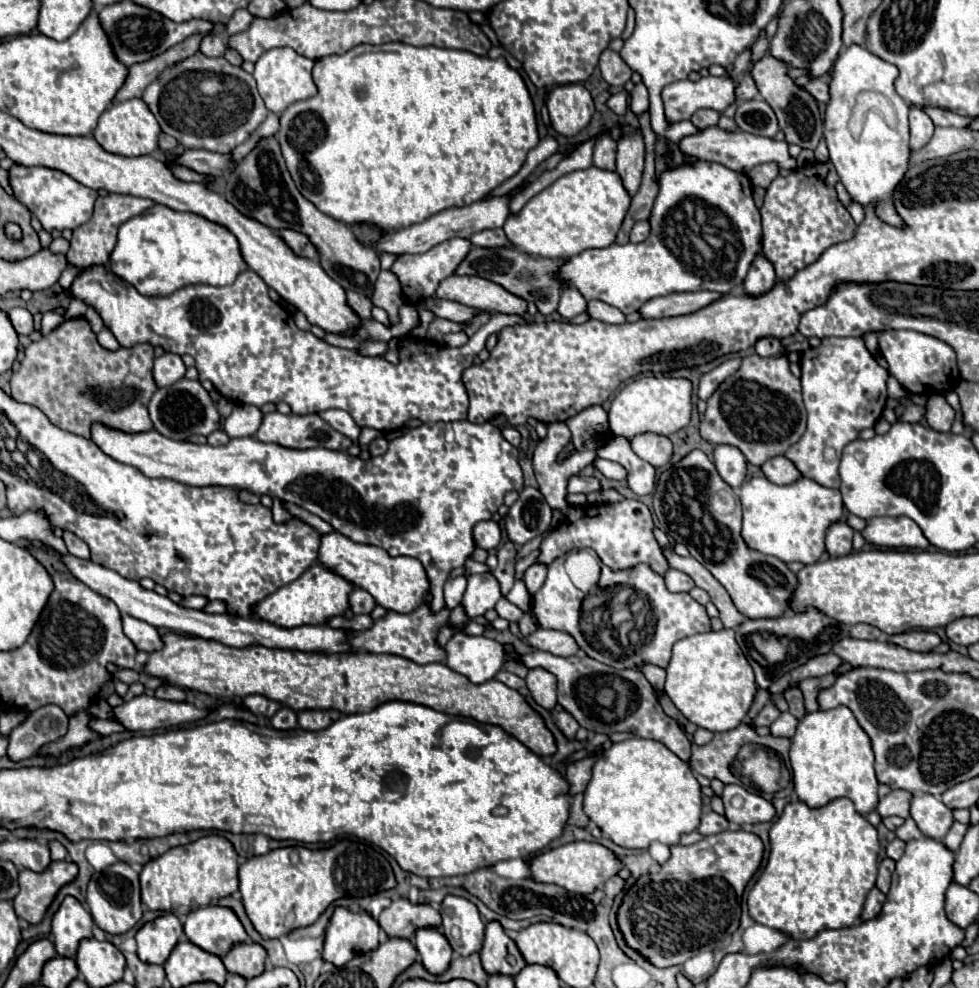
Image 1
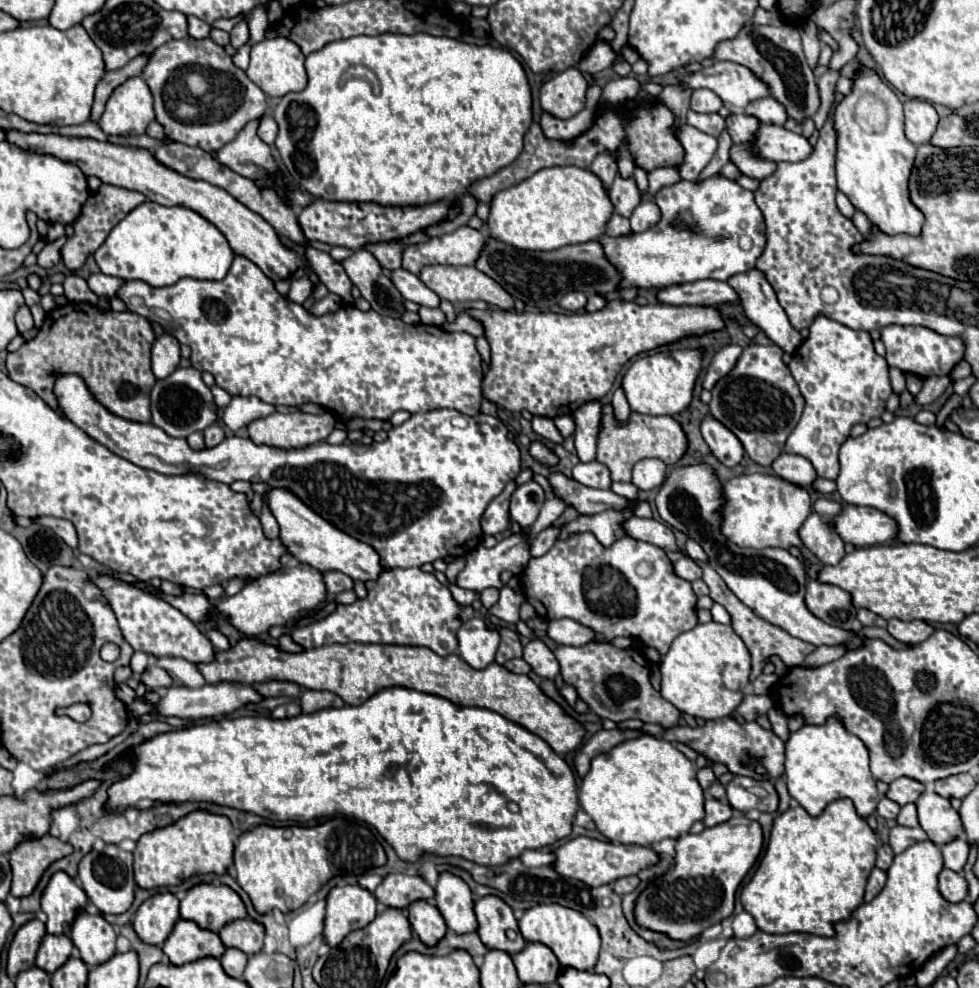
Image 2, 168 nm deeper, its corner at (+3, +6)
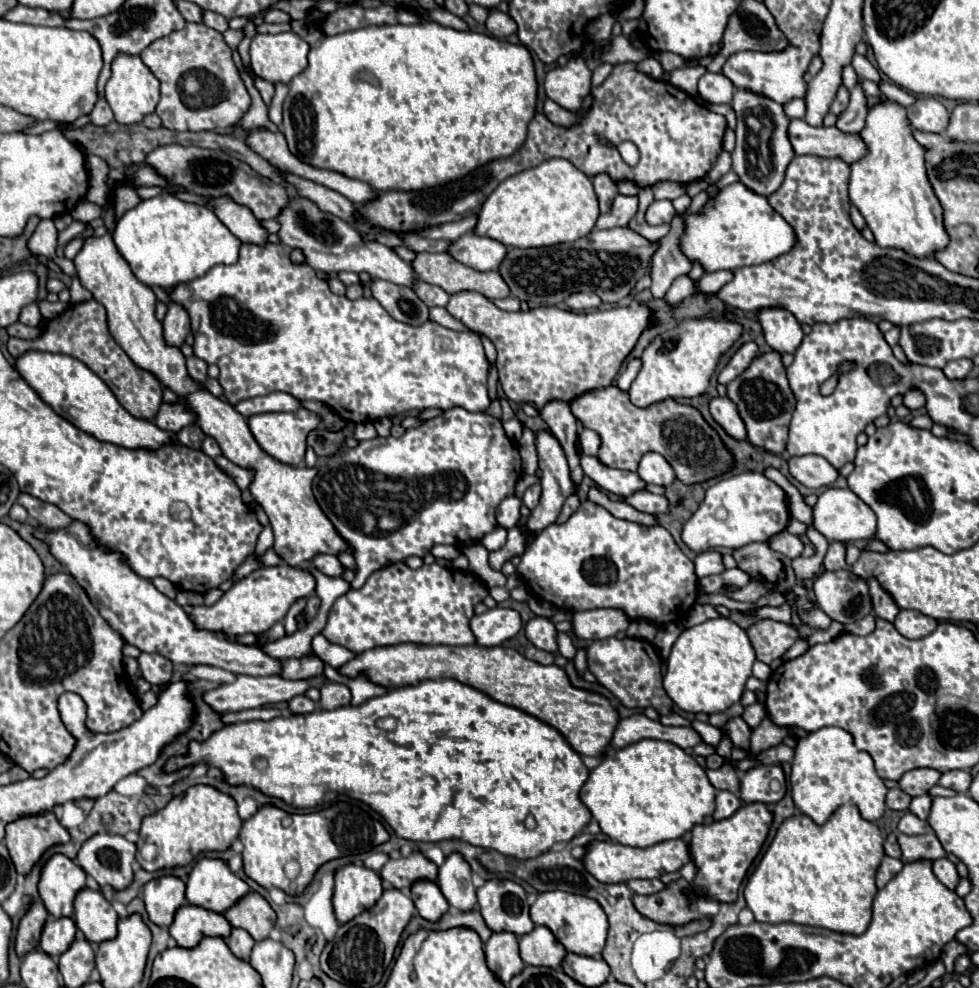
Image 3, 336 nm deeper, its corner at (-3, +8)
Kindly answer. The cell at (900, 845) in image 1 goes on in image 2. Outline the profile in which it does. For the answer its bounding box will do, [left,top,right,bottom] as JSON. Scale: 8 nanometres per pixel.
[890,826,928,854]

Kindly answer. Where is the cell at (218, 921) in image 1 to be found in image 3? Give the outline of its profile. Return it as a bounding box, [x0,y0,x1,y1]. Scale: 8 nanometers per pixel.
[186,858,250,914]

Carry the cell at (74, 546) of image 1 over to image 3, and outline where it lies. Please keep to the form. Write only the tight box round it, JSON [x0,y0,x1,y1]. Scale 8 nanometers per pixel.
[18,492,72,528]

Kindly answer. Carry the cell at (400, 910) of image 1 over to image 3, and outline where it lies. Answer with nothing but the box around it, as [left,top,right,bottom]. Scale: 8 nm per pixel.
[382,850,438,890]

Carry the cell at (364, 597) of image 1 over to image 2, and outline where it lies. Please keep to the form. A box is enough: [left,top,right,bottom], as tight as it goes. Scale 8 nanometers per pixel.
[324,572,354,596]

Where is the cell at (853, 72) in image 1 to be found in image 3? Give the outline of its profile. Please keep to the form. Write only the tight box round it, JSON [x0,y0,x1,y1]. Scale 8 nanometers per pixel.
[850,100,950,258]

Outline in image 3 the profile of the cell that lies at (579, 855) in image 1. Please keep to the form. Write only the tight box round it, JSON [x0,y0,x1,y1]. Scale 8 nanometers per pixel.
[584,838,690,882]

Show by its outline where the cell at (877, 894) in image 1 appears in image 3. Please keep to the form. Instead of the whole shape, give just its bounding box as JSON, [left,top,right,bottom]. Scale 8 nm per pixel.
[876,856,904,888]

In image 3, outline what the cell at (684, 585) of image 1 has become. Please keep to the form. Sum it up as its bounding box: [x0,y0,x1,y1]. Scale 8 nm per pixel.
[694,550,724,578]

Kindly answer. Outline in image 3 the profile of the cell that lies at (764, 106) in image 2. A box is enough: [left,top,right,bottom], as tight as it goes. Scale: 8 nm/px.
[784,98,806,118]

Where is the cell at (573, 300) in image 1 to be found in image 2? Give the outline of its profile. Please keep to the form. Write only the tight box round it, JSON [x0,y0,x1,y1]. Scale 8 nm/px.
[558,292,586,312]

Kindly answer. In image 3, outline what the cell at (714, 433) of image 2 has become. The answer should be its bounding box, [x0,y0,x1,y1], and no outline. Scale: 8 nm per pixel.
[710,396,746,440]

